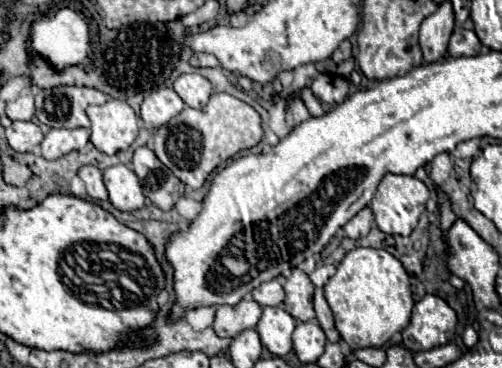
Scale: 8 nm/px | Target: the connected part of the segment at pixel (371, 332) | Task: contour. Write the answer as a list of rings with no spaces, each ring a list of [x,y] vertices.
[[[358,247],[342,259],[338,271],[324,287],[324,297],[334,313],[336,329],[352,351],[364,347],[382,347],[394,333],[410,323],[414,299],[410,277],[402,263],[384,249]]]

